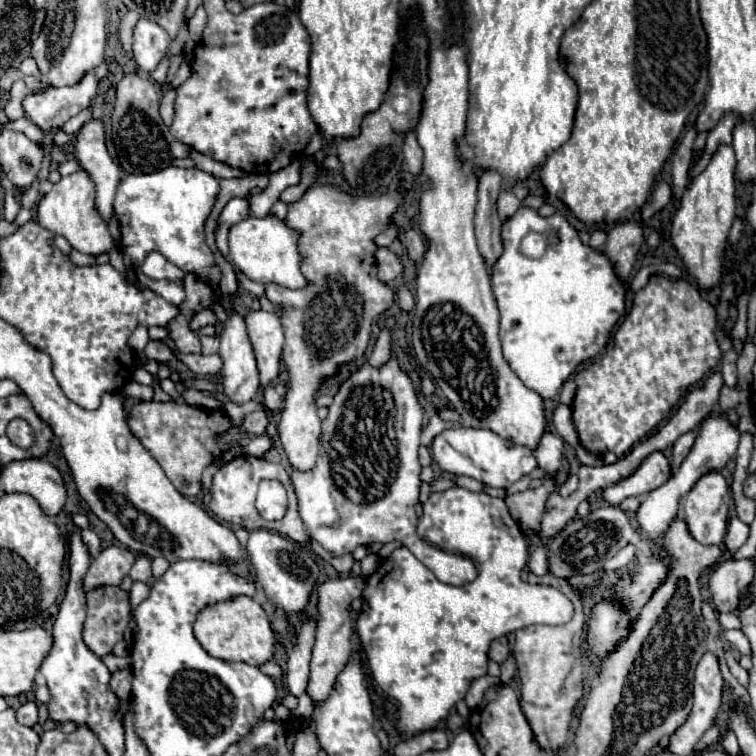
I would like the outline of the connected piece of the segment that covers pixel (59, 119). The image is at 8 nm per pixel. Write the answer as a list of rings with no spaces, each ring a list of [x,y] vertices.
[[[88,73],[76,87],[46,87],[42,95],[28,95],[24,99],[26,117],[42,131],[62,127],[64,121],[84,111],[98,95],[98,81]]]

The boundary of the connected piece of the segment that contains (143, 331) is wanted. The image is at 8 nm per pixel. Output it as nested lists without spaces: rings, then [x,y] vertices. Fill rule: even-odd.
[[[138,327],[138,329],[130,335],[130,347],[132,347],[136,353],[140,353],[140,351],[146,347],[148,341],[150,341],[150,337],[148,337],[148,329],[146,329],[146,327]]]

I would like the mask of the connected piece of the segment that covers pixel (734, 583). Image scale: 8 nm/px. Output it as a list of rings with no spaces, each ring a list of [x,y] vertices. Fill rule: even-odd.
[[[724,561],[710,575],[710,591],[714,597],[714,607],[724,611],[736,611],[740,599],[738,591],[748,587],[754,581],[754,561]]]

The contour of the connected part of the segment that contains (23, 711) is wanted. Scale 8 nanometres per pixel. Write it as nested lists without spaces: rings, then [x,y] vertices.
[[[32,701],[24,703],[16,713],[18,713],[18,715],[16,715],[18,721],[20,721],[22,725],[26,725],[26,727],[32,727],[32,725],[38,723],[38,707],[36,707],[36,703],[32,703]]]

